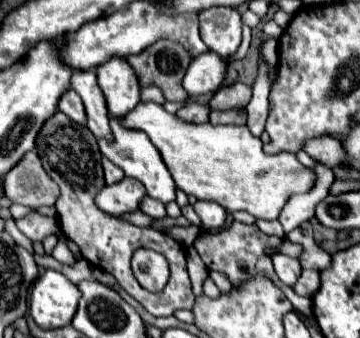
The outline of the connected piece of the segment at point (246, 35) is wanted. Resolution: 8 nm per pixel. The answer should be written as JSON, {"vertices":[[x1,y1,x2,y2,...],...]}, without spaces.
{"vertices":[[243,24,242,29,243,29,242,42,239,46,239,49,237,50,237,52,234,55,232,55,228,58,227,62,243,59,247,54,247,51,248,51,248,49,250,47,250,43,251,43,252,31,246,24]]}

